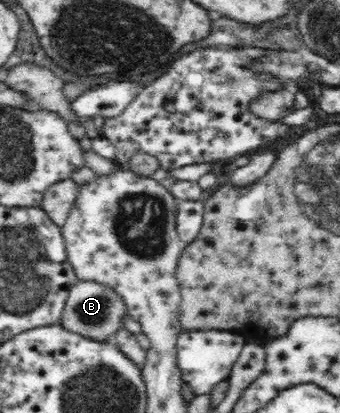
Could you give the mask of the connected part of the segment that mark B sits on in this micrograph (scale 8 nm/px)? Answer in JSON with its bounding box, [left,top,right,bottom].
[59,280,128,341]

